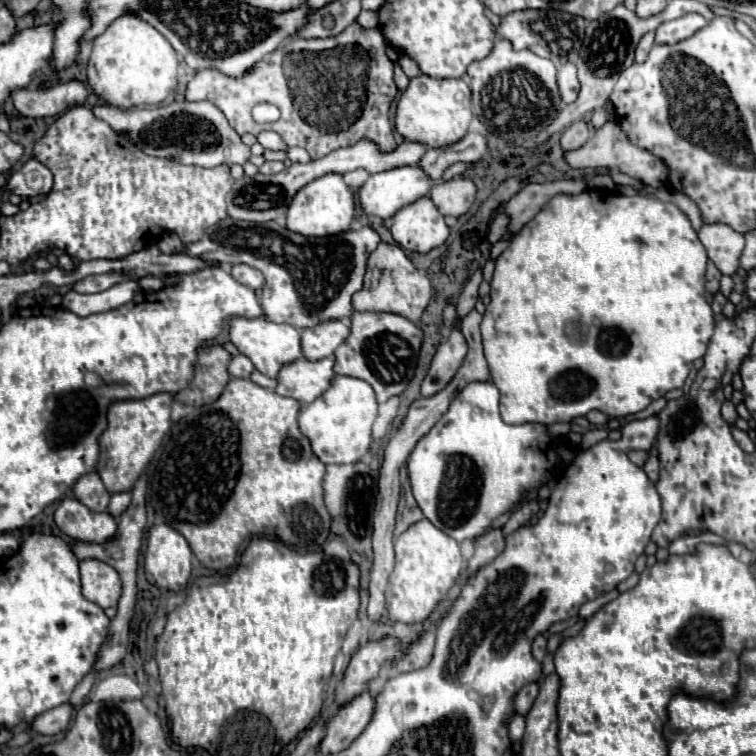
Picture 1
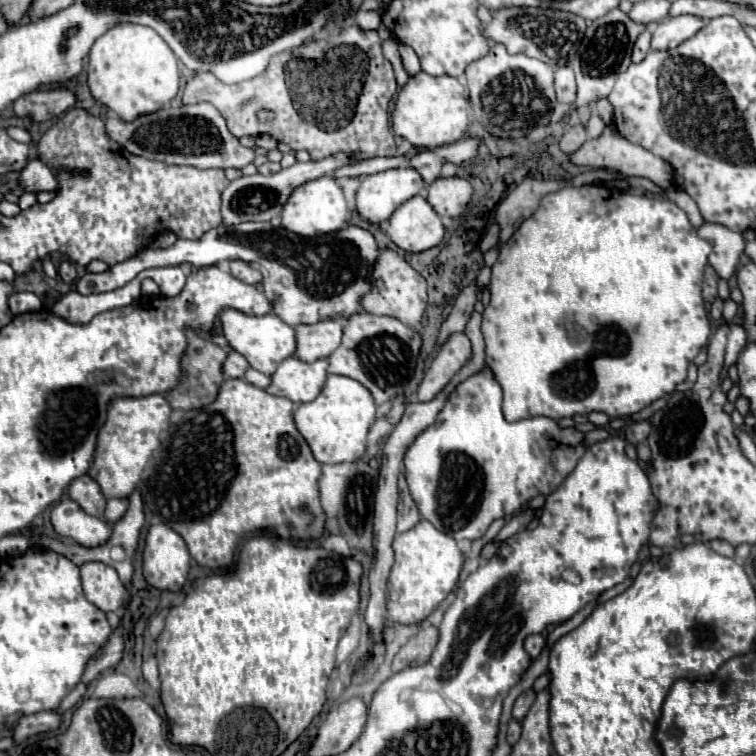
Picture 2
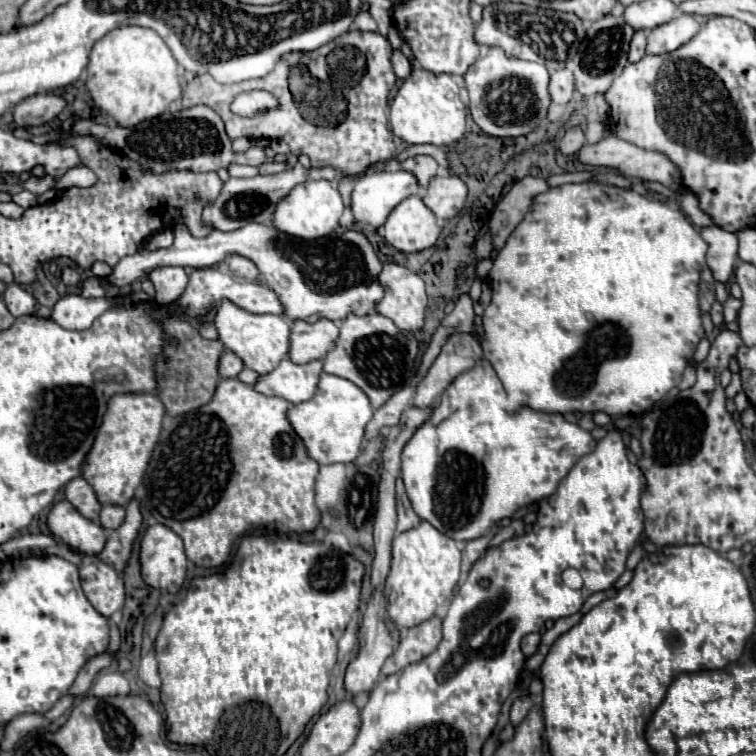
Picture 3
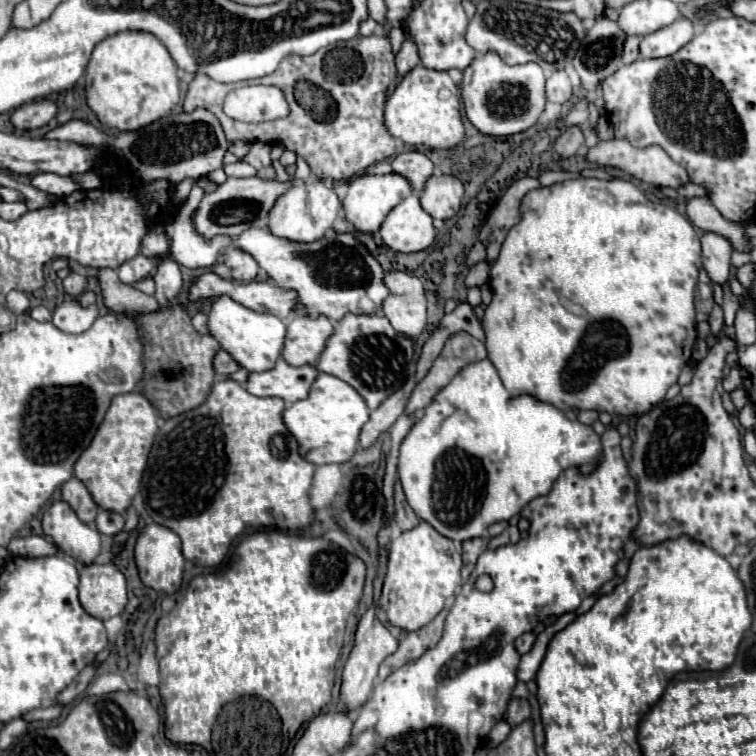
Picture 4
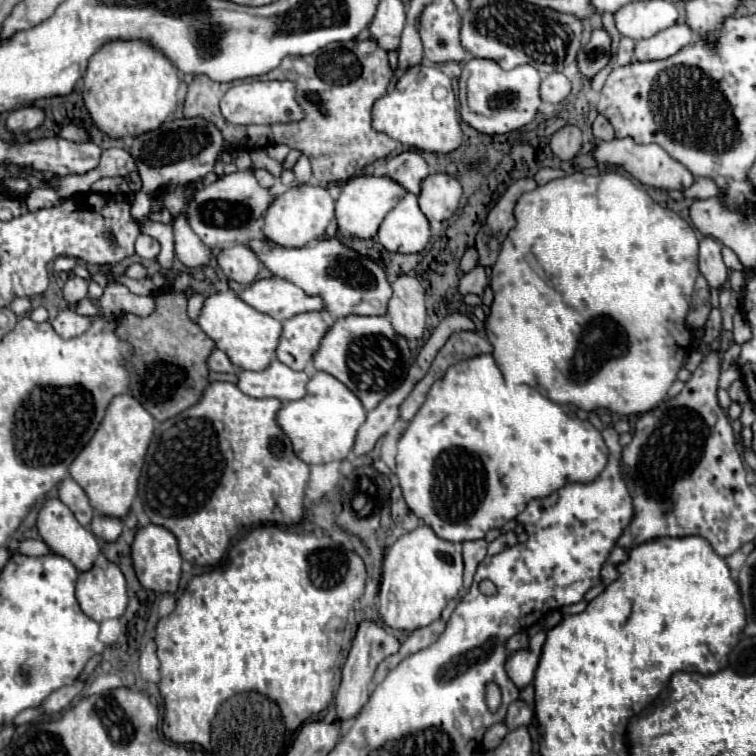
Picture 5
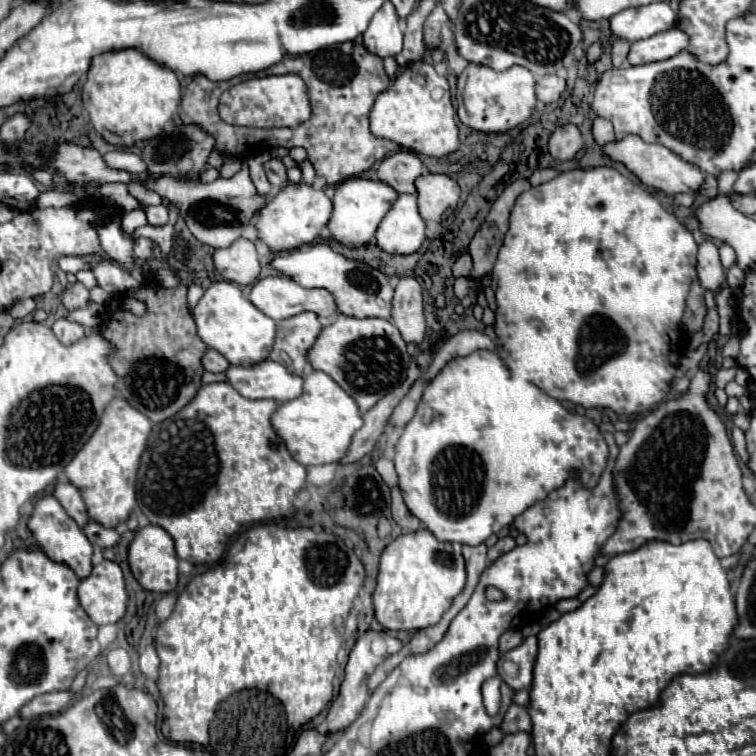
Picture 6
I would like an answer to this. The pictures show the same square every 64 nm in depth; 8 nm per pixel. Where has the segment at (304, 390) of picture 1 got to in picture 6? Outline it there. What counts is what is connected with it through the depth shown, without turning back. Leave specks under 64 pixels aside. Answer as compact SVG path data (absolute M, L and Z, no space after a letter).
M266 360L258 366L230 366L228 382L246 398L262 400L270 398L276 402L288 402L302 394L302 376L290 374L282 364L274 360Z

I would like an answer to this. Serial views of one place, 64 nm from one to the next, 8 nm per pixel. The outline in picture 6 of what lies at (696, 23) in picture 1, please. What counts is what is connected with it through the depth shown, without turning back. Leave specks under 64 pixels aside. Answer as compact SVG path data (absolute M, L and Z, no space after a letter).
M678 26L664 30L652 38L632 42L628 62L630 64L648 64L648 62L658 62L658 60L668 60L676 56L680 50L688 46L690 38L684 30Z

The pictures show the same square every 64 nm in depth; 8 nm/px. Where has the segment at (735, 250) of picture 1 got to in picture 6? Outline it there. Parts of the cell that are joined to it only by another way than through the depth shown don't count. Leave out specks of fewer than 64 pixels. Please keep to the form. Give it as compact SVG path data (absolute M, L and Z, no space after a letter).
M710 240L698 246L698 278L706 290L718 290L726 280L724 268L720 264L718 248Z

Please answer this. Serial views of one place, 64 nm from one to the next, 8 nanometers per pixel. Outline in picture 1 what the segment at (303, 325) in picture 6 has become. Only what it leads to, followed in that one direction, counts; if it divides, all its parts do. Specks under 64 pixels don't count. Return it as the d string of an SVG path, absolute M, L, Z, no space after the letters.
M340 320L322 322L314 328L302 330L302 352L308 360L322 360L334 354L334 350L346 340L350 334L348 326Z

